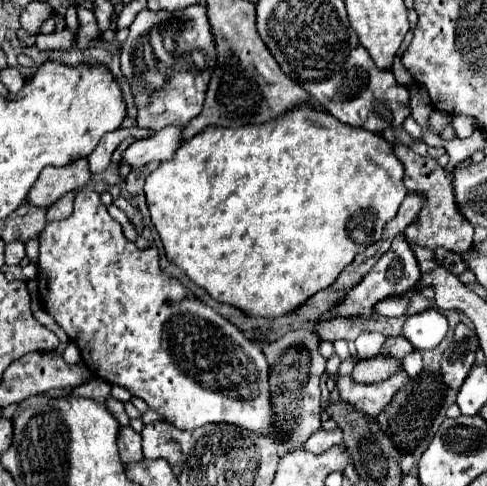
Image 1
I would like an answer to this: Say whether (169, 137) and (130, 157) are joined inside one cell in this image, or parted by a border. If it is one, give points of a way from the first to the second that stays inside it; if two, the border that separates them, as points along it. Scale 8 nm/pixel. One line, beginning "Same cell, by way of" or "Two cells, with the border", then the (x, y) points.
Same cell, by way of (149, 145)

